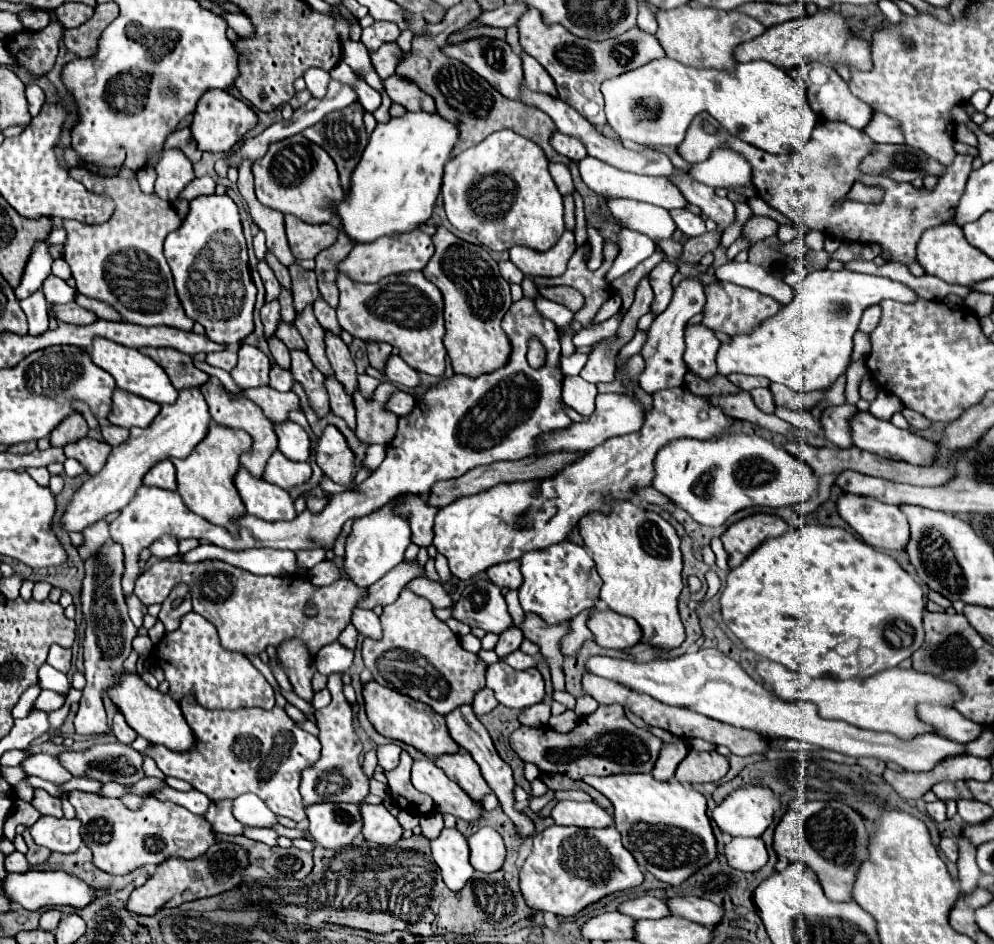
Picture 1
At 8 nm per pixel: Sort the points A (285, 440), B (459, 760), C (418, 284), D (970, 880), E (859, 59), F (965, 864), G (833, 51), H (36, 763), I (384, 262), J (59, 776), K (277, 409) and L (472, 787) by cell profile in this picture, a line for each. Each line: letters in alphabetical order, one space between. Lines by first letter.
A
B L
C
D F
E G
H J
I
K

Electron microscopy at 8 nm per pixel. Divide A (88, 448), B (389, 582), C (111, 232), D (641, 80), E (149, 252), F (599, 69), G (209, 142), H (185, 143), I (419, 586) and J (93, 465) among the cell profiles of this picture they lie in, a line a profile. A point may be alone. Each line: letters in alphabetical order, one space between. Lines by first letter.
A J
B
C E
D
F
G
H
I

